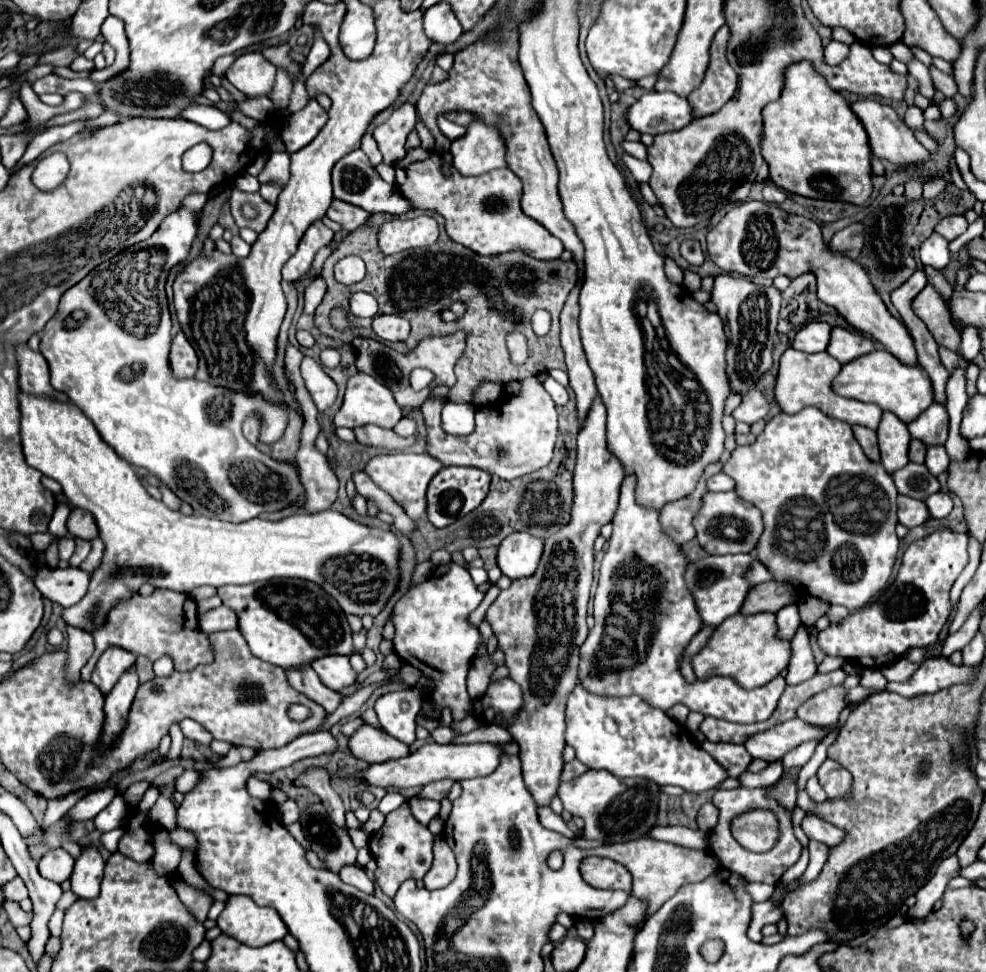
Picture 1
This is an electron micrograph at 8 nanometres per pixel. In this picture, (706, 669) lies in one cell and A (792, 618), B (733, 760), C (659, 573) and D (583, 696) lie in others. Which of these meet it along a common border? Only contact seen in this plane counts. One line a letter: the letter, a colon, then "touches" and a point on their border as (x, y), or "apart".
A: touches (777, 630)
B: apart
C: touches (737, 681)
D: apart

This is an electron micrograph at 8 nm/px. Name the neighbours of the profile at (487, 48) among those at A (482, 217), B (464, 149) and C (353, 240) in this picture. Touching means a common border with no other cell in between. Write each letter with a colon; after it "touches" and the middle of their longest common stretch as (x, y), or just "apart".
A: touches (529, 215)
B: touches (499, 134)
C: touches (577, 266)

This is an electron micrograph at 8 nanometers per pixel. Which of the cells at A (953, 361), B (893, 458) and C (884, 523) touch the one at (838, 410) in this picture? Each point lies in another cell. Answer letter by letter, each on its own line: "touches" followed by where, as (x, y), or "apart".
A: apart
B: touches (880, 419)
C: touches (822, 411)

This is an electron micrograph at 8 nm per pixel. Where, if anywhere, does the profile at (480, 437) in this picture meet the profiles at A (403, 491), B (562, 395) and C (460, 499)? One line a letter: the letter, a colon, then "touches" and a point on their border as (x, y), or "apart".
A: touches (436, 459)
B: touches (549, 394)
C: touches (470, 466)

